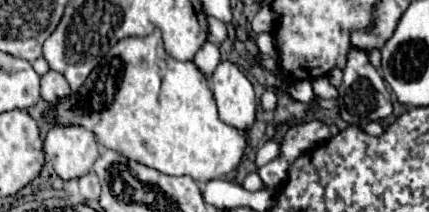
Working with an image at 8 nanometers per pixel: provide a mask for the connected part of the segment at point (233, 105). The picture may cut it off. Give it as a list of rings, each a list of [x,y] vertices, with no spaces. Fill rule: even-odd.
[[[220,62],[212,76],[212,94],[218,104],[218,118],[238,130],[256,120],[256,96],[250,80],[232,62]]]

